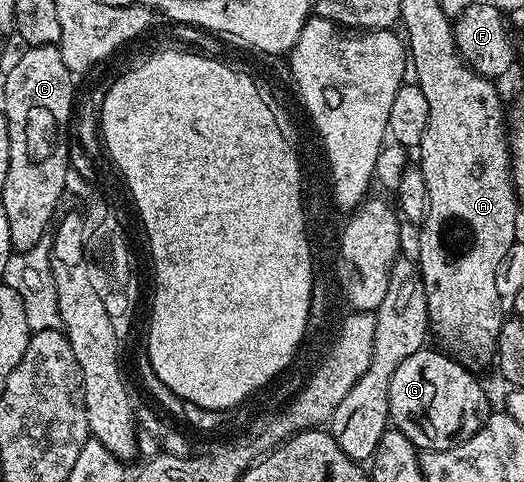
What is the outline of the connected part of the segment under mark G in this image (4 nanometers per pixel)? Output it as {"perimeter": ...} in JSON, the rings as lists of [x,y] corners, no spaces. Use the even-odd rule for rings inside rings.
{"perimeter":[[[432,347],[419,349],[403,359],[391,375],[389,420],[419,451],[447,451],[471,439],[491,412],[489,397],[476,375],[464,369],[456,356],[445,353]]]}

